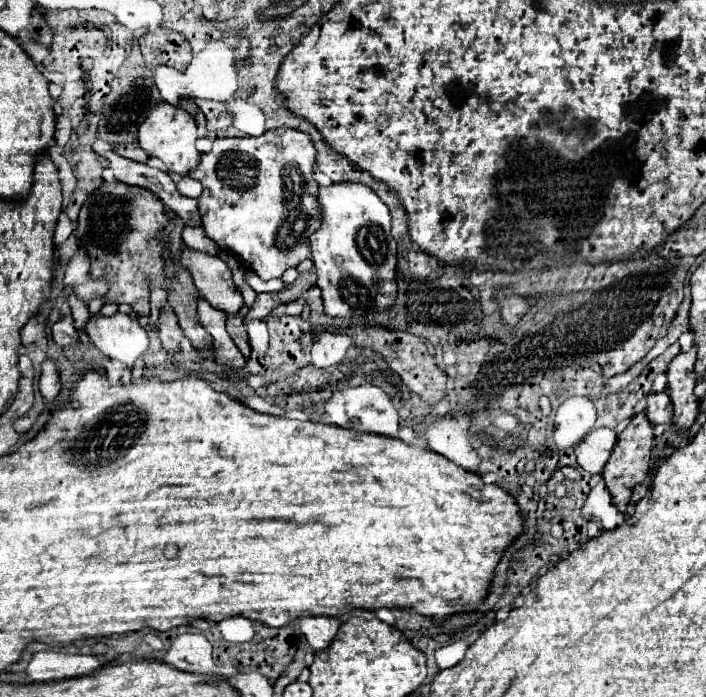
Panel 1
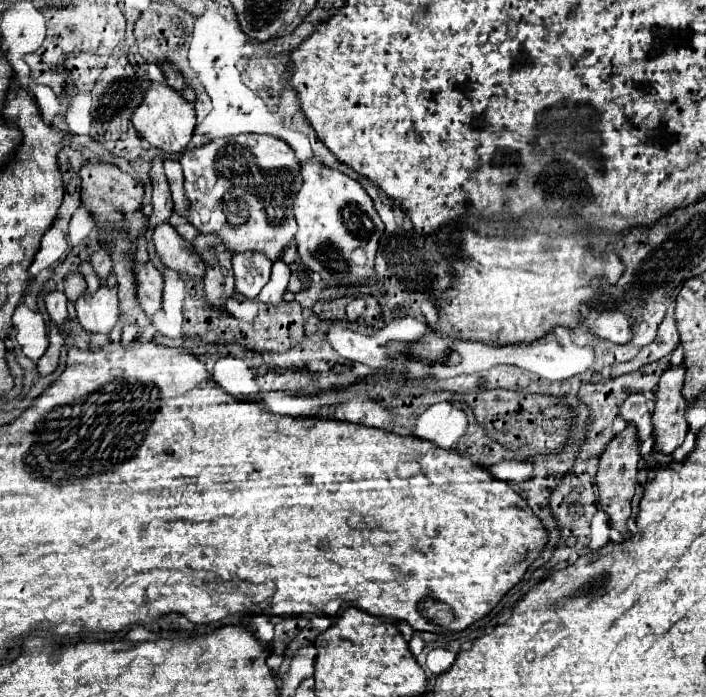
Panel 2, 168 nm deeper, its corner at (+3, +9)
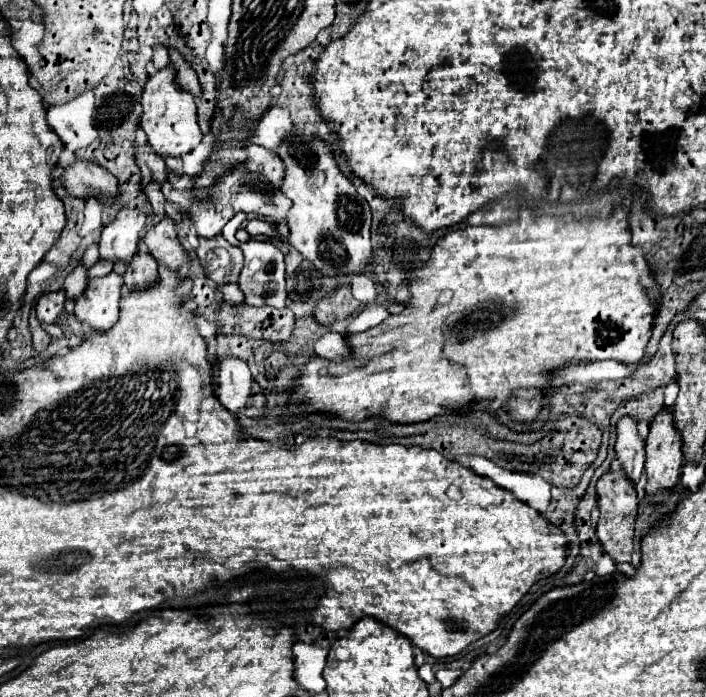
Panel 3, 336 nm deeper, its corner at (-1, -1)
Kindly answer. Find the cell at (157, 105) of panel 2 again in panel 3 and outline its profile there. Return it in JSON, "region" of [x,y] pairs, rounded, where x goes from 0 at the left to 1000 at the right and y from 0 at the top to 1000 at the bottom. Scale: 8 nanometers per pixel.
{"region":[[[245,92],[222,100],[220,106],[211,109],[211,115],[203,123],[203,138],[200,138],[200,152],[203,152],[203,164],[200,164],[200,184],[208,192],[211,207],[217,209],[217,215],[231,224],[251,224],[256,227],[259,221],[271,218],[288,198],[282,178],[279,178],[279,161],[276,161],[276,143],[268,132],[262,132],[259,126],[254,126],[254,121],[248,118],[248,98]]]}

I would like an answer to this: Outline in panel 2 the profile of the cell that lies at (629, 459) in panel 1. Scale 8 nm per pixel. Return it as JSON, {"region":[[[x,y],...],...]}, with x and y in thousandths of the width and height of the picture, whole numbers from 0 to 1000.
{"region":[[[885,611],[885,617],[860,637],[857,648],[848,657],[848,674],[846,674],[846,697],[848,697],[848,714],[846,723],[860,735],[865,752],[877,760],[888,760],[888,743],[894,740],[894,714],[899,709],[902,697],[902,677],[905,677],[905,660],[908,660],[908,637],[899,623],[897,611]]]}

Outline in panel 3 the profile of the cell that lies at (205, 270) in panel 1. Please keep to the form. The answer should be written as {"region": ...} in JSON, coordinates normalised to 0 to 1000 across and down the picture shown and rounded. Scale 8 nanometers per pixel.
{"region":[[[234,310],[222,324],[217,324],[203,347],[208,350],[214,367],[234,385],[242,387],[254,387],[262,376],[268,376],[268,364],[259,359],[259,353],[251,344],[251,330],[248,330],[248,319]]]}

